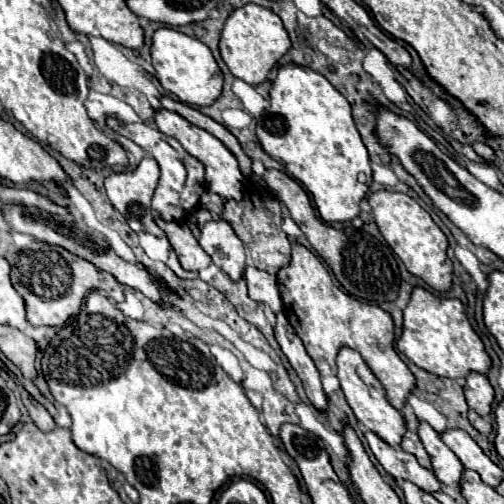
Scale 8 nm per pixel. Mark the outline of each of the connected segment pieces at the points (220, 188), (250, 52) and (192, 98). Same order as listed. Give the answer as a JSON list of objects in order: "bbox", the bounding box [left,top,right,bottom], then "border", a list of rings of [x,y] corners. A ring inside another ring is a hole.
[{"bbox":[155,108,243,200],"border":[[[165,108],[155,112],[155,124],[157,124],[159,132],[175,138],[193,158],[197,158],[205,166],[205,184],[207,184],[207,190],[211,190],[213,194],[217,194],[221,198],[227,198],[227,200],[229,198],[241,200],[241,196],[243,196],[243,192],[241,192],[241,188],[243,188],[243,174],[241,174],[239,166],[237,166],[237,158],[225,148],[225,144],[221,140],[217,140],[209,132],[193,126],[183,116],[179,116],[177,112],[169,112]]]},{"bbox":[219,4,291,86],"border":[[[245,4],[243,8],[233,10],[221,30],[221,40],[219,40],[219,52],[229,72],[235,78],[253,86],[267,80],[269,70],[289,48],[291,40],[287,36],[287,30],[283,28],[281,18],[275,12],[257,4]]]},{"bbox":[151,28,223,106],"border":[[[159,28],[153,34],[153,44],[151,44],[151,64],[155,68],[155,76],[159,84],[177,96],[183,104],[189,106],[209,106],[213,104],[223,86],[223,74],[211,54],[211,50],[199,40],[191,38],[179,30],[173,28]]]}]

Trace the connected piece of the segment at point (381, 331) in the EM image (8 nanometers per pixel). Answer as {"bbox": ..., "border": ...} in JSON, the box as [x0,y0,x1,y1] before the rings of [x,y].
{"bbox":[277,244,415,410],"border":[[[293,244],[291,264],[281,268],[277,274],[279,292],[283,298],[285,314],[301,338],[307,354],[313,358],[321,376],[331,376],[335,372],[335,356],[341,346],[357,350],[371,372],[381,382],[389,404],[397,410],[403,408],[407,396],[415,388],[415,376],[405,366],[405,362],[395,352],[395,334],[391,314],[379,306],[363,304],[349,294],[341,292],[323,262],[305,246]]]}

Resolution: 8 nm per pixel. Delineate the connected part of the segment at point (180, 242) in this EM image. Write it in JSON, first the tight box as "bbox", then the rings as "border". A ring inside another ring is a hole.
{"bbox":[155,214,211,272],"border":[[[155,214],[155,222],[165,232],[171,248],[179,256],[179,262],[185,270],[199,272],[211,264],[209,254],[199,246],[197,238],[193,236],[193,232],[185,222],[165,222],[157,214]]]}

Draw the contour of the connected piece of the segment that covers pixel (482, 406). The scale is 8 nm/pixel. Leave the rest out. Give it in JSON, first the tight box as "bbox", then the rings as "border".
{"bbox":[465,372,495,416],"border":[[[469,372],[465,378],[465,400],[469,408],[473,408],[479,416],[487,416],[491,412],[491,404],[495,398],[493,386],[479,372]]]}

